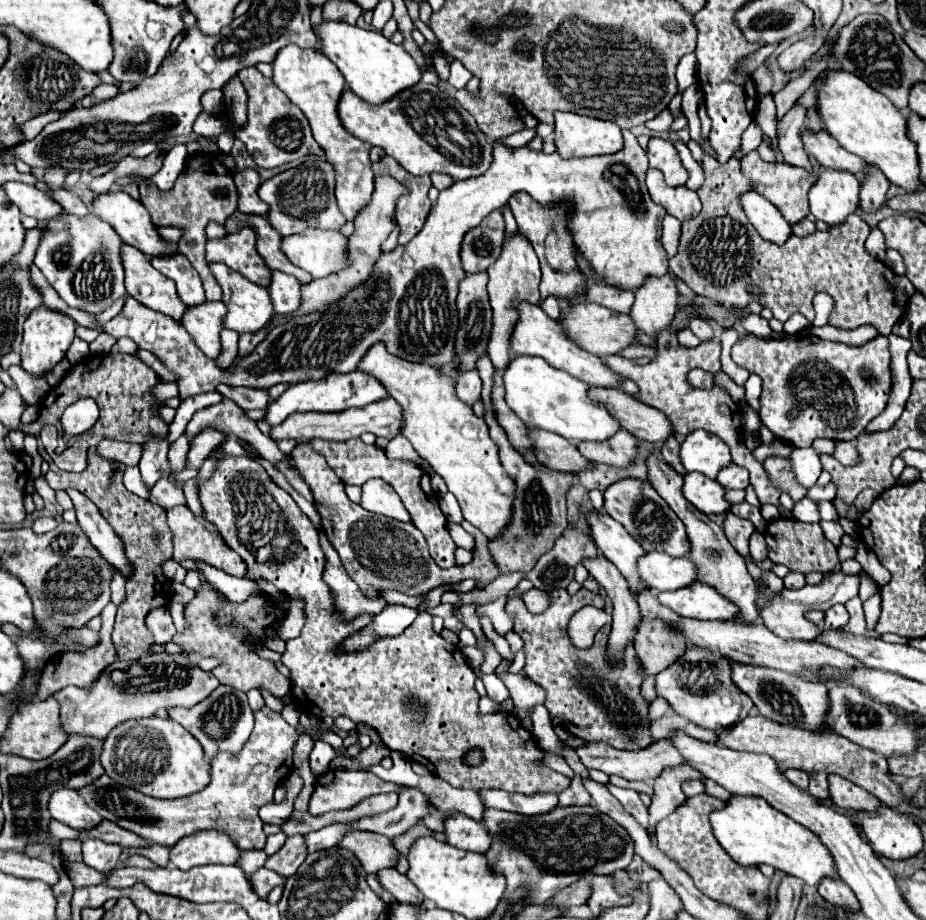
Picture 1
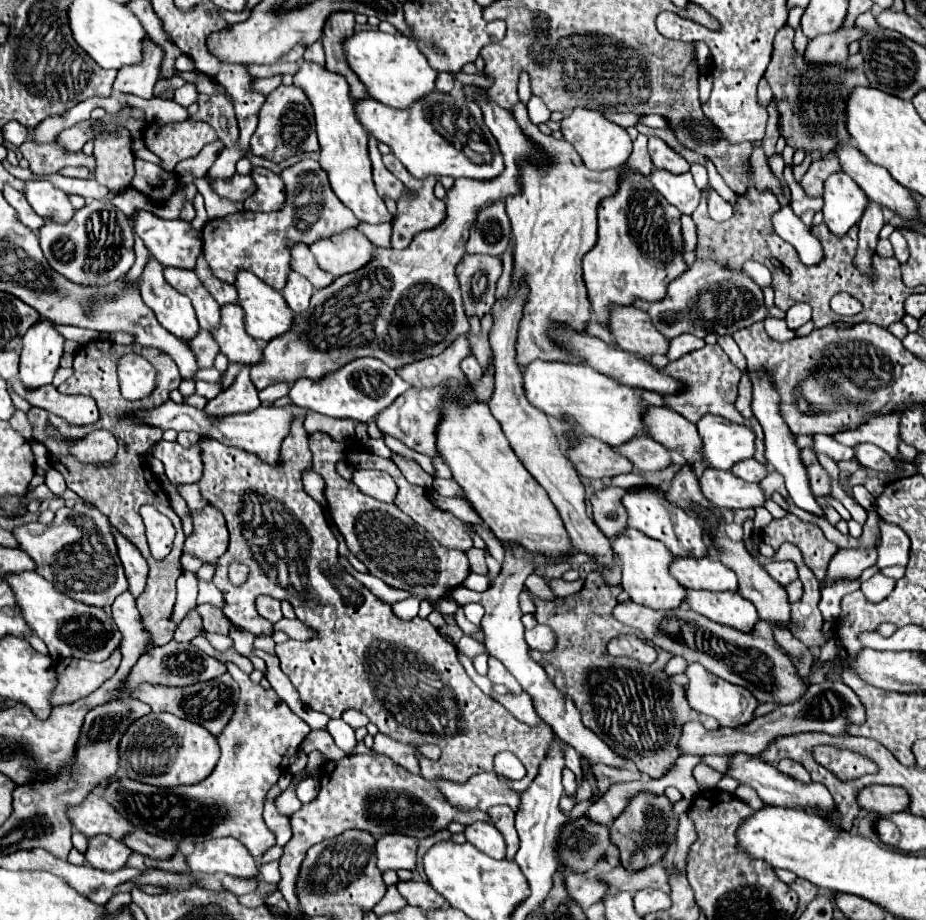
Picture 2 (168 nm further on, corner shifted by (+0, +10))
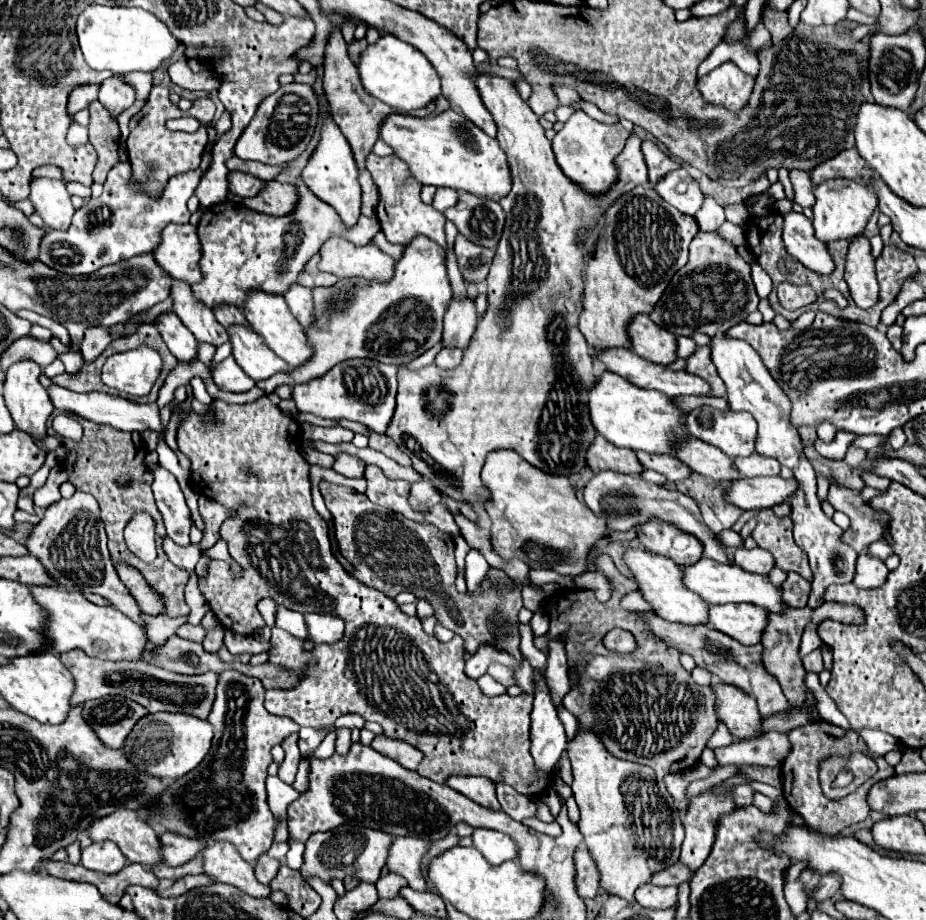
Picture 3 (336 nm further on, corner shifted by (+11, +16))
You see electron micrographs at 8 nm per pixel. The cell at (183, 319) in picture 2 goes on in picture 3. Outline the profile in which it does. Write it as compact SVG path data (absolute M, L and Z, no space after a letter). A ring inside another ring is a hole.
M168 312L166 316L162 314L156 322L158 332L162 334L166 346L170 352L180 360L180 362L196 362L198 358L198 344L192 332L178 320L174 312Z

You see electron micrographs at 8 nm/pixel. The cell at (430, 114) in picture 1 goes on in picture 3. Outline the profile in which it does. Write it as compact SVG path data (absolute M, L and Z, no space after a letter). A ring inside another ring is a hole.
M446 110L430 118L392 114L380 126L380 140L394 148L396 156L410 166L412 176L422 184L446 186L490 200L508 196L512 188L510 166L498 140L486 136L456 110Z

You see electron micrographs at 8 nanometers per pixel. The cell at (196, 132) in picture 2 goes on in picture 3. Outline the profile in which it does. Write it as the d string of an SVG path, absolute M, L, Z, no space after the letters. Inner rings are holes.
M154 86L150 90L150 98L148 98L146 106L140 110L140 114L136 114L130 120L130 134L126 140L128 158L130 158L130 166L132 166L132 180L138 184L140 190L144 190L148 196L156 198L156 196L160 196L160 192L164 190L164 184L172 176L184 174L188 170L196 170L200 166L200 158L202 158L202 152L206 148L206 142L208 142L206 124L212 122L214 112L216 112L216 106L206 96L196 98L194 106L188 112L182 112L178 106L174 106L168 100L168 88L166 86ZM180 116L192 116L192 118L200 120L202 126L194 134L170 132L166 128L166 120L168 118L180 118Z

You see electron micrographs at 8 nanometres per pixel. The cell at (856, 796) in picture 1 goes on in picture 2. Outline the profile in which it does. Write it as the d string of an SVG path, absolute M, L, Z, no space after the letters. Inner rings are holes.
M865 786L859 794L857 794L859 806L867 812L875 812L879 816L887 816L899 810L907 810L909 798L907 792L903 788L891 788L891 786Z

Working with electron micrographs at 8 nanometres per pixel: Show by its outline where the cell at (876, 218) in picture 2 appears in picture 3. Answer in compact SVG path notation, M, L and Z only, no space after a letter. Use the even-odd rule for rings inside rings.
M860 236L858 240L850 242L844 278L858 308L866 310L878 302L880 288L874 272L874 258L870 254L870 242L866 236Z

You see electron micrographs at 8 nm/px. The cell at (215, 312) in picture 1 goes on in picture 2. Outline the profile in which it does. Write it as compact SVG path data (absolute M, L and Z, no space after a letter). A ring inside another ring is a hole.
M237 304L221 306L219 326L211 334L229 362L255 364L261 360L261 346L245 332L243 310Z

